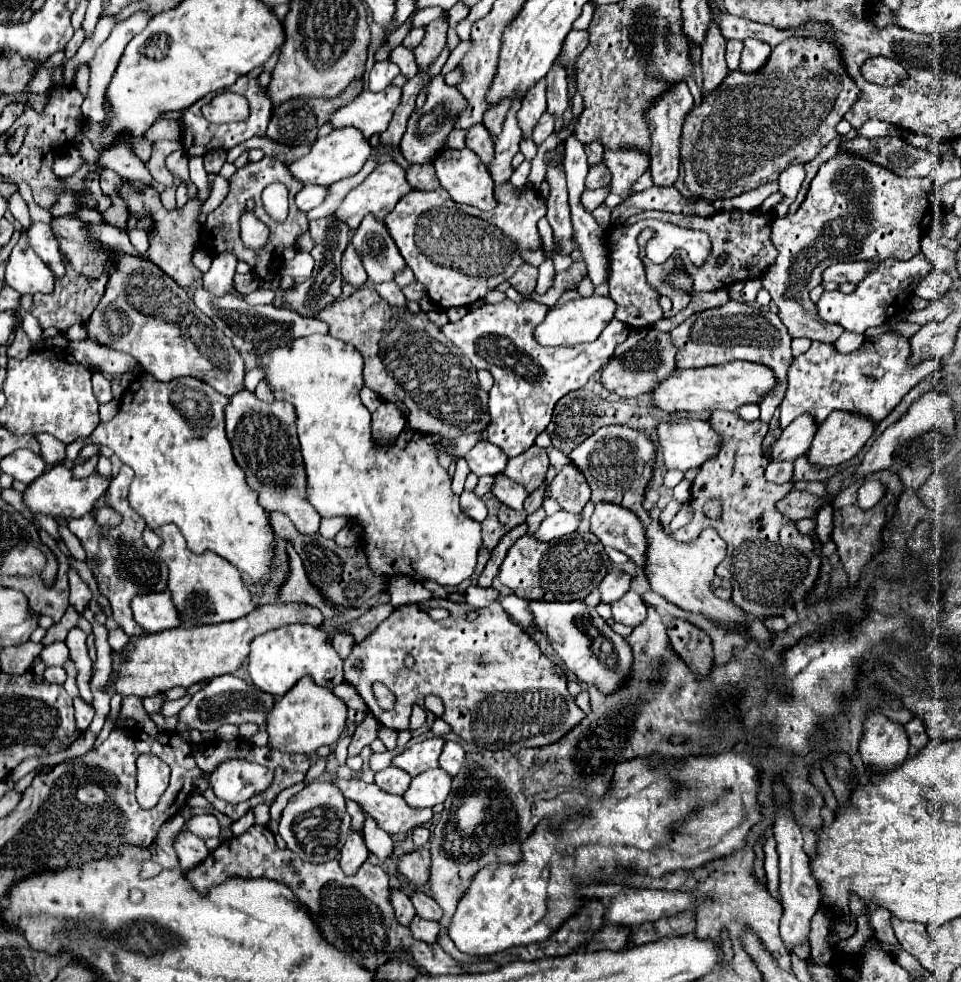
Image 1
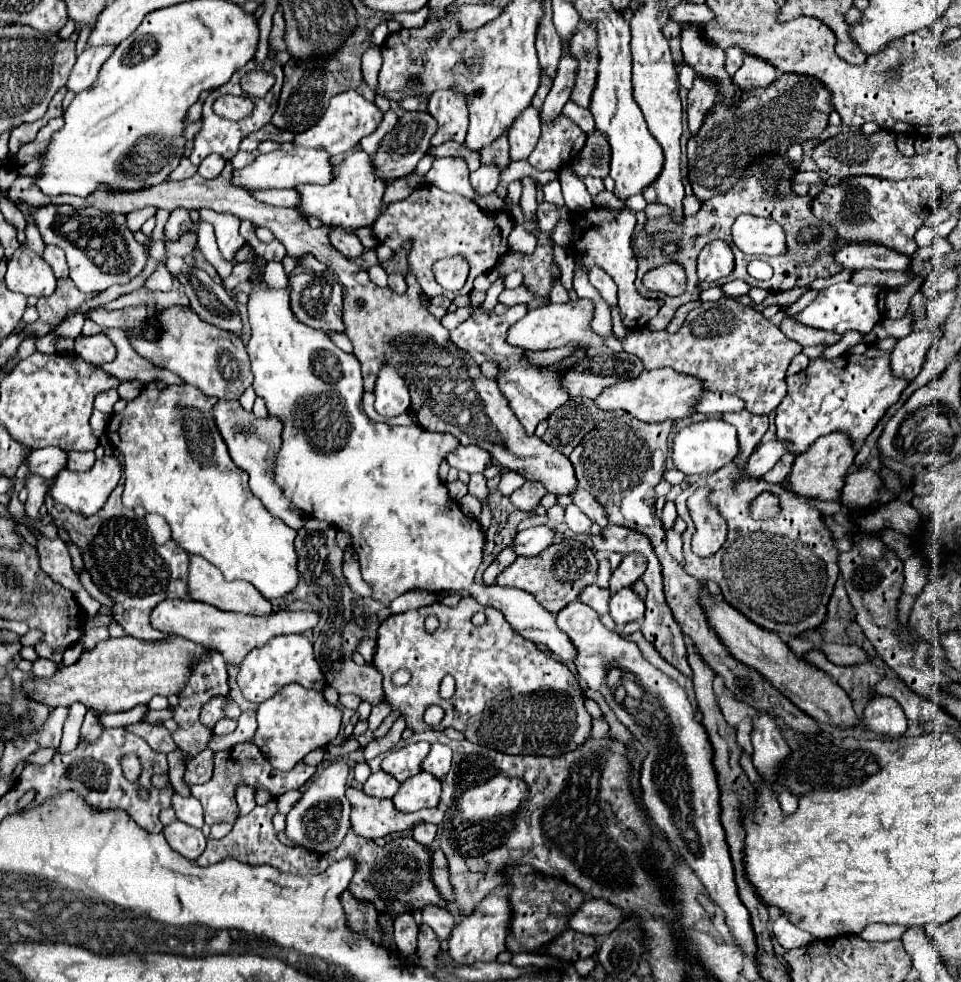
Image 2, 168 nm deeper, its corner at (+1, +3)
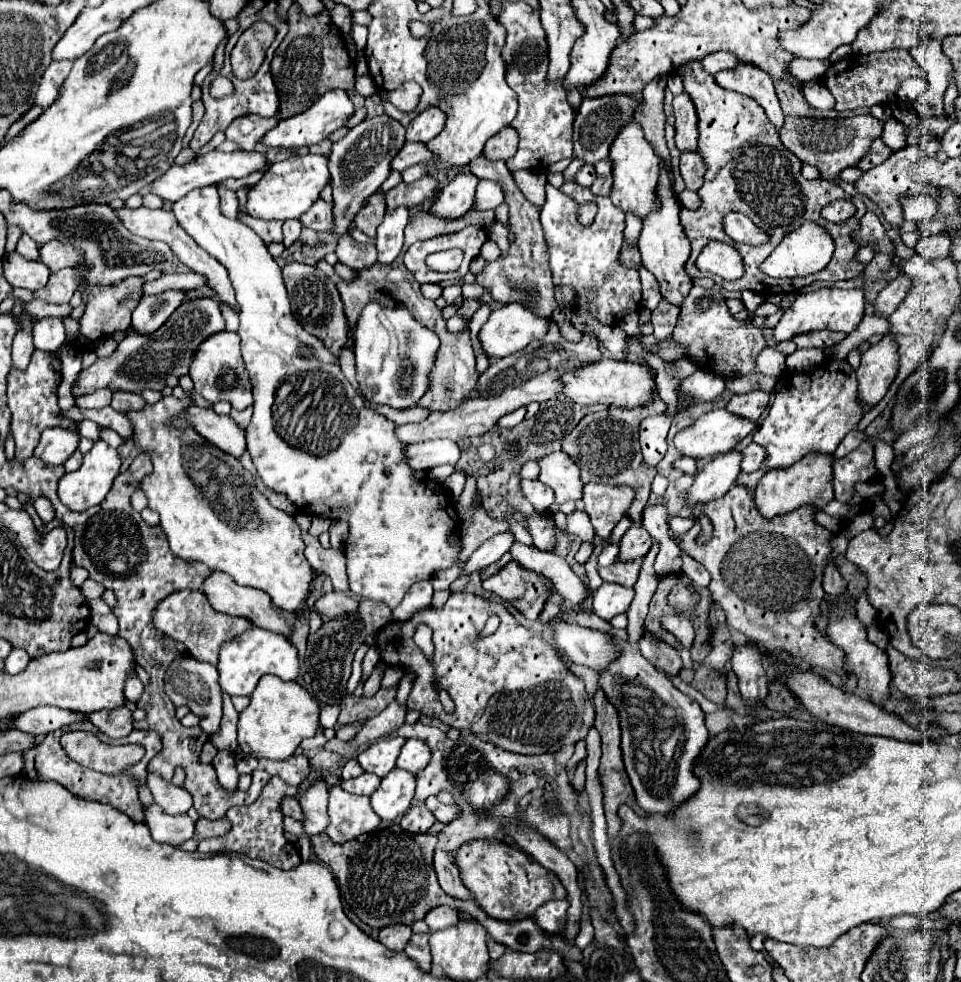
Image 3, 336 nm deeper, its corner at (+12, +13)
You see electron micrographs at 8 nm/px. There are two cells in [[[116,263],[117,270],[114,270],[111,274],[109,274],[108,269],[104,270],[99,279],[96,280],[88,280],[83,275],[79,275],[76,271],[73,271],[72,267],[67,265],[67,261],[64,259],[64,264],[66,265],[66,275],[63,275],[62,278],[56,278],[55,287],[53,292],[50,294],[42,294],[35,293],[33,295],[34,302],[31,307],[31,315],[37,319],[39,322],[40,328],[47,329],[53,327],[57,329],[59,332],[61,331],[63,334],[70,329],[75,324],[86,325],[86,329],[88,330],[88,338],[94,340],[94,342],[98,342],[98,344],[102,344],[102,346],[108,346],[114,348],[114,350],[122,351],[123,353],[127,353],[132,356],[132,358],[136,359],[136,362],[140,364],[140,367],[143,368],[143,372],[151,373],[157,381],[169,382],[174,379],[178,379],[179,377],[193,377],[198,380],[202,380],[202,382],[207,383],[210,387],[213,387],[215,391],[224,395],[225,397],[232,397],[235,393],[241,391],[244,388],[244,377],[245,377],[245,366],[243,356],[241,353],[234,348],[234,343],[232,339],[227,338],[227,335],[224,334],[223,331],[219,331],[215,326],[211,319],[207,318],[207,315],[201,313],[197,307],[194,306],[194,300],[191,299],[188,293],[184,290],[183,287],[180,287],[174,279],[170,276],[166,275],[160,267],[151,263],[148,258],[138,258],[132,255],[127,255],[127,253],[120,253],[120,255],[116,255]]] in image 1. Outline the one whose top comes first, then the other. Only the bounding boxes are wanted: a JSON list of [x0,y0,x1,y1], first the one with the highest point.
[[86,253,245,397],[31,259,109,334]]

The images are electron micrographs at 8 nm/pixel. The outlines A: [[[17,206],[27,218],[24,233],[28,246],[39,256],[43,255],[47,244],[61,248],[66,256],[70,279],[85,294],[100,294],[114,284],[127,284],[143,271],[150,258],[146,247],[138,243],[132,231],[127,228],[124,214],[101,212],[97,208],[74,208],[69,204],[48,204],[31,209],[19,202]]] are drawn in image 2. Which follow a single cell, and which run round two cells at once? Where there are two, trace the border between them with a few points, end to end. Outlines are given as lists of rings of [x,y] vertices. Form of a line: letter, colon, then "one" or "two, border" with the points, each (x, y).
A: two, border (26, 217), (29, 214), (33, 217), (42, 241), (45, 244)

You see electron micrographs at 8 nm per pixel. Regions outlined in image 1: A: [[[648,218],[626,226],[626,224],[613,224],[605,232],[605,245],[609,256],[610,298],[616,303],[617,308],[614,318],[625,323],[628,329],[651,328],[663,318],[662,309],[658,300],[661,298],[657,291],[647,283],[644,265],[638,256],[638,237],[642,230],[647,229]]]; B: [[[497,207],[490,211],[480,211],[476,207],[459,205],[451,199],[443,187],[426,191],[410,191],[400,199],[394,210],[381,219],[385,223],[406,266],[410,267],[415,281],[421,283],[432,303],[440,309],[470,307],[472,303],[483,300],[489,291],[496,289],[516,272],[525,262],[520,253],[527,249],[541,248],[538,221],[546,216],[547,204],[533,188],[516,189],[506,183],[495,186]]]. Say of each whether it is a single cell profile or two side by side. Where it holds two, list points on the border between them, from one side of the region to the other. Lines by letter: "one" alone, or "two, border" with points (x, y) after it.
A: one
B: one

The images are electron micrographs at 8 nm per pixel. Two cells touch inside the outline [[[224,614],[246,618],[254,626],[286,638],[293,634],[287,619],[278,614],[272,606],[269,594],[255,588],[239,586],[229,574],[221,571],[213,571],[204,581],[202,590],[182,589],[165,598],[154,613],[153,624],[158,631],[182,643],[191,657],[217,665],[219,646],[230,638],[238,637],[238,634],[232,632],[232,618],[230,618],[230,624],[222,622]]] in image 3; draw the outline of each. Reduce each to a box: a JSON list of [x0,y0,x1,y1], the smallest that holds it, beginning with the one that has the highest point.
[[202,571,293,638],[153,589,238,665]]

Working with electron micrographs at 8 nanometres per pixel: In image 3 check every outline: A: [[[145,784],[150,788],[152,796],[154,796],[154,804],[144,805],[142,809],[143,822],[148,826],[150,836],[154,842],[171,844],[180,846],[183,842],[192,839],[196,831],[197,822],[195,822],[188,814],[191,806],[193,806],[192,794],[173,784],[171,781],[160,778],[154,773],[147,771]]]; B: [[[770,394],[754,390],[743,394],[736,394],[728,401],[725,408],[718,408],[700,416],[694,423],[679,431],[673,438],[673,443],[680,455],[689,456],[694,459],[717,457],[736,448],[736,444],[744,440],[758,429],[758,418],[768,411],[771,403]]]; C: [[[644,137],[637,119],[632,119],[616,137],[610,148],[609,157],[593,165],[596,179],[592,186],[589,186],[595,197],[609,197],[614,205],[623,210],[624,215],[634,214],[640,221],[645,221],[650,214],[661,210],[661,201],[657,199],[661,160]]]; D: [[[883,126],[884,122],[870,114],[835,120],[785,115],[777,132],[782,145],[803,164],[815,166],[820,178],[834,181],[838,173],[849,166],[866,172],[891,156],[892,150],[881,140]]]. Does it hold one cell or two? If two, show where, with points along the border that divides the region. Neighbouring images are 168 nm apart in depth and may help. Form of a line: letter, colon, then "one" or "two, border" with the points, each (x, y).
A: two, border (154, 803), (157, 803), (170, 814), (186, 813)
B: two, border (724, 409), (740, 415), (755, 421)
C: two, border (609, 156), (612, 161), (612, 185), (609, 196)
D: two, border (880, 138), (878, 137), (869, 146), (869, 149), (853, 166)

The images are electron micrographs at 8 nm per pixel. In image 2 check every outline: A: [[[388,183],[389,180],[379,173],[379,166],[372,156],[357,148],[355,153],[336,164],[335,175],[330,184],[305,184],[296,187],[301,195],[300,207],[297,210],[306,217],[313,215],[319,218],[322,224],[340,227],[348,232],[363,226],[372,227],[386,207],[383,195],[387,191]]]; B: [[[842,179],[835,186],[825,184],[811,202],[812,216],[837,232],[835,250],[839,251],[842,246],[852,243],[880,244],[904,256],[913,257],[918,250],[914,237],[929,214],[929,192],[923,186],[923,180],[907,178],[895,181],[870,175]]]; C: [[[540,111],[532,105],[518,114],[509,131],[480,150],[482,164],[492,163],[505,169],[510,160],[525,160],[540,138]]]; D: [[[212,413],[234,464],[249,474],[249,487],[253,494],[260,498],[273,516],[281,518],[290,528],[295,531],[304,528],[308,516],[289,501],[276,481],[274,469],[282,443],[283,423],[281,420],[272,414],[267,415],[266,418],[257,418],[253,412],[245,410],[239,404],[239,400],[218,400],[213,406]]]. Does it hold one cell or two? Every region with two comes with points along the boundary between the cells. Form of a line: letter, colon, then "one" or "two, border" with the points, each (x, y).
A: one
B: one
C: two, border (507, 132), (508, 155), (510, 159)
D: one

